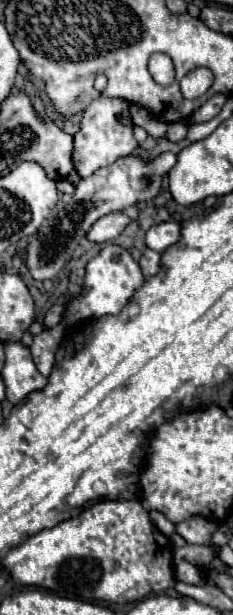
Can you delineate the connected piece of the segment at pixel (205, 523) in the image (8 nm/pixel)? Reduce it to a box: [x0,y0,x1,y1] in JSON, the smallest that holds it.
[176,516,216,544]

